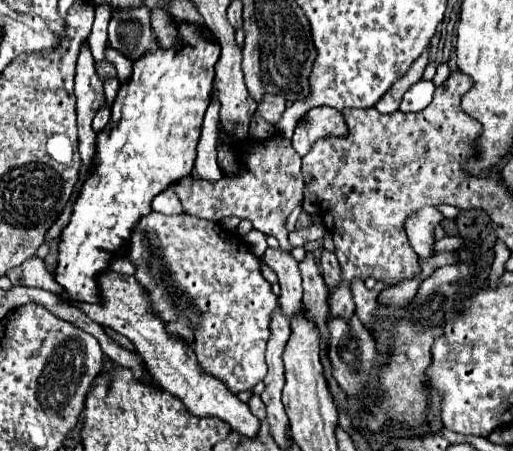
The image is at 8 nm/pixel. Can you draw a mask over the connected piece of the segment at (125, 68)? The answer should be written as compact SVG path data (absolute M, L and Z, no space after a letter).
M107 48L107 62L111 62L117 70L117 80L119 82L127 82L127 78L131 78L131 60L125 58L123 54L119 54L113 48Z

